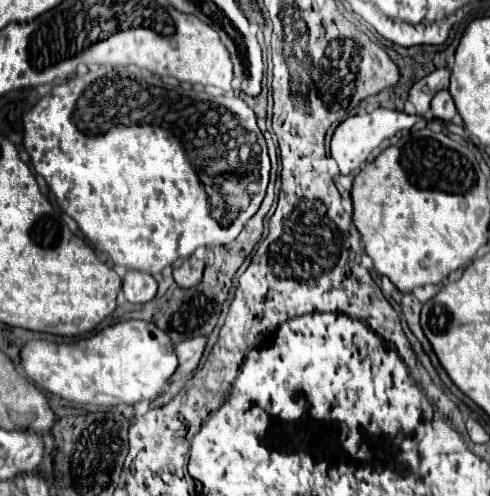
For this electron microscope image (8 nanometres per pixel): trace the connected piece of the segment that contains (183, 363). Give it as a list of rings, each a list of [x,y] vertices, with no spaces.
[[[193,337],[189,341],[181,341],[177,343],[175,351],[177,351],[177,357],[179,357],[179,373],[191,373],[201,357],[203,357],[203,351],[205,351],[205,345],[207,345],[207,337]]]

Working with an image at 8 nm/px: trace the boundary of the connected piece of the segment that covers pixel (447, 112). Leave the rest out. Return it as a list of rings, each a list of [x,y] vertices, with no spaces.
[[[441,91],[433,97],[431,113],[433,113],[435,119],[441,119],[441,121],[451,121],[455,117],[457,109],[455,109],[455,103],[453,103],[449,91]]]

